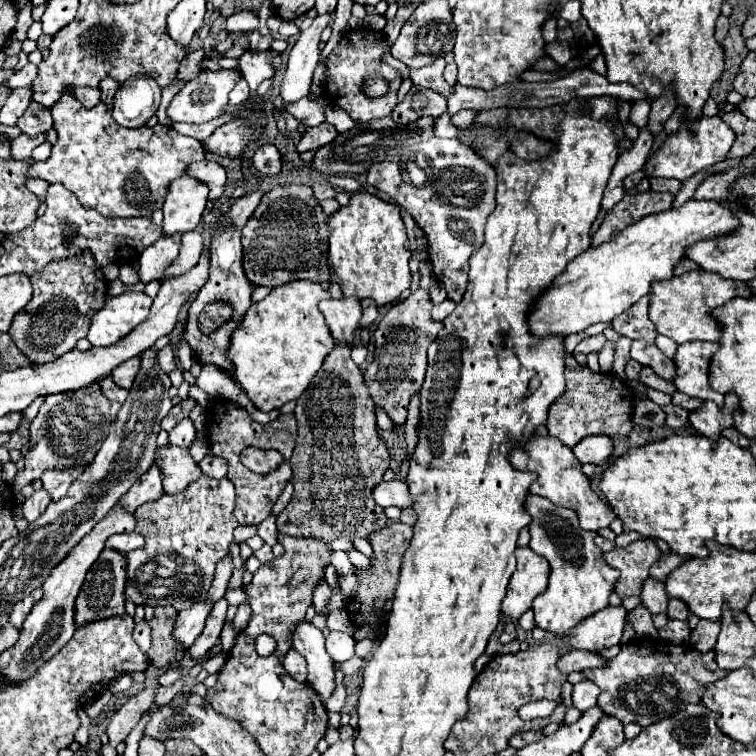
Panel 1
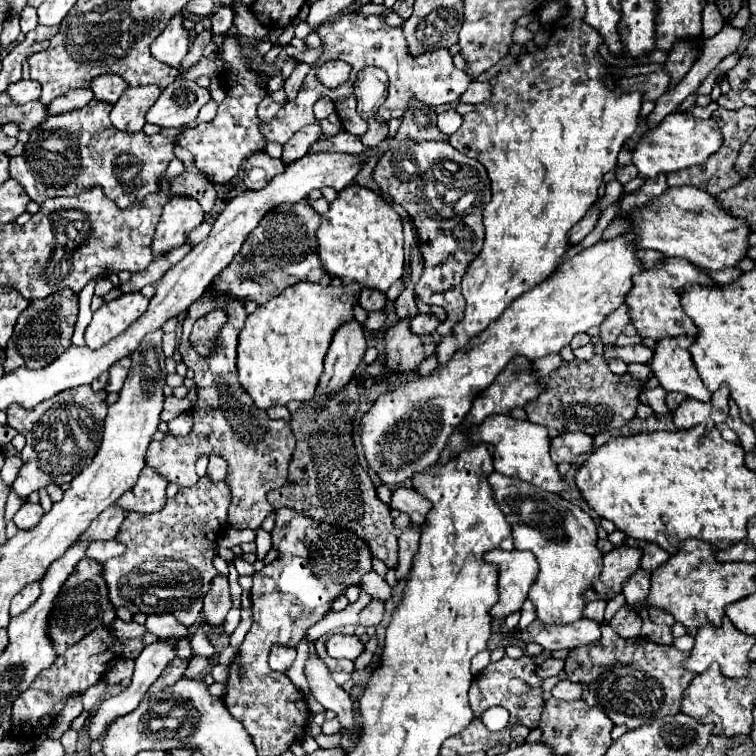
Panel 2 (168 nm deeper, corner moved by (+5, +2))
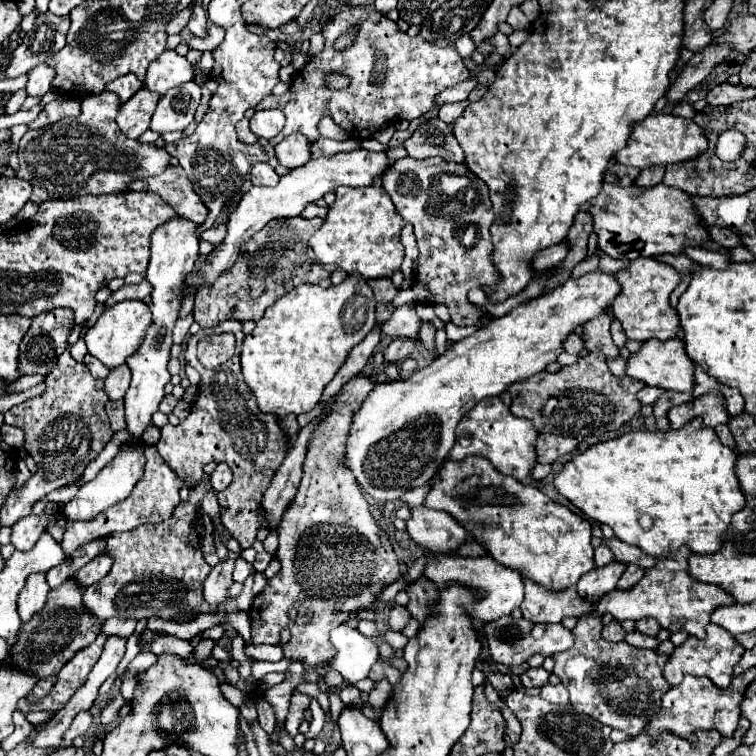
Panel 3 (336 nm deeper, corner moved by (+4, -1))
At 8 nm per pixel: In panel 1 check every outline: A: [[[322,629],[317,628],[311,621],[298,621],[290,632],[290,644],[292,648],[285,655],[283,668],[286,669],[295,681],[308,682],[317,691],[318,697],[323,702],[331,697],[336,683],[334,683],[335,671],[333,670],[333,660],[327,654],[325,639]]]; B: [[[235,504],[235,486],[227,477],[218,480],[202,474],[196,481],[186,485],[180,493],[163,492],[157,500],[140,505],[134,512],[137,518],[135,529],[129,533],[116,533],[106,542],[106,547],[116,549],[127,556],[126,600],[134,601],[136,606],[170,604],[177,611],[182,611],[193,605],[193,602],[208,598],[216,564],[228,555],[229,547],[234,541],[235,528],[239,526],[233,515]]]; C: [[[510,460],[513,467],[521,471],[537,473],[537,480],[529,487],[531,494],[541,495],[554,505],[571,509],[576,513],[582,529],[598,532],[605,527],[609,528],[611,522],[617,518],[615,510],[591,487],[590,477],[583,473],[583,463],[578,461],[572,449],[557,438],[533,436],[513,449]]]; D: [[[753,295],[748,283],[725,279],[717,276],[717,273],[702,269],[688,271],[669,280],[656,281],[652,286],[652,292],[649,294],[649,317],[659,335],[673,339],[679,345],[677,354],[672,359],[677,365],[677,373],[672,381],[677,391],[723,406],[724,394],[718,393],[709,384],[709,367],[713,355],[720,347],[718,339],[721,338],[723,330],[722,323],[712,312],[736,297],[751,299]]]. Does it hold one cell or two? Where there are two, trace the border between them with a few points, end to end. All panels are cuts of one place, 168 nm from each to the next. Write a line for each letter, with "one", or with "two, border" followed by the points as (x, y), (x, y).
A: two, border (292, 649), (296, 650), (306, 661), (307, 681)
B: two, border (133, 530), (144, 538), (144, 543), (138, 548), (125, 553)
C: one
D: two, border (717, 342), (695, 339), (688, 340), (679, 345)

